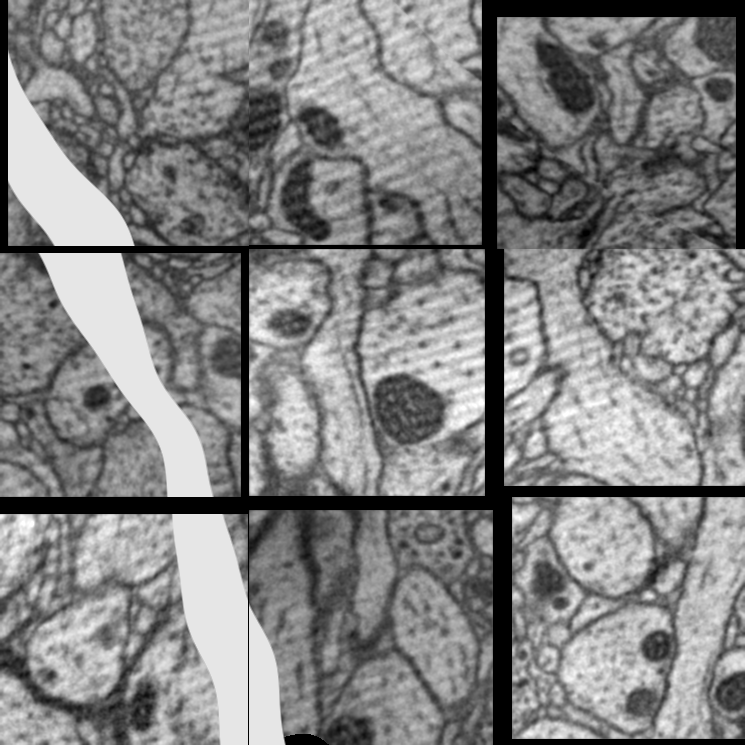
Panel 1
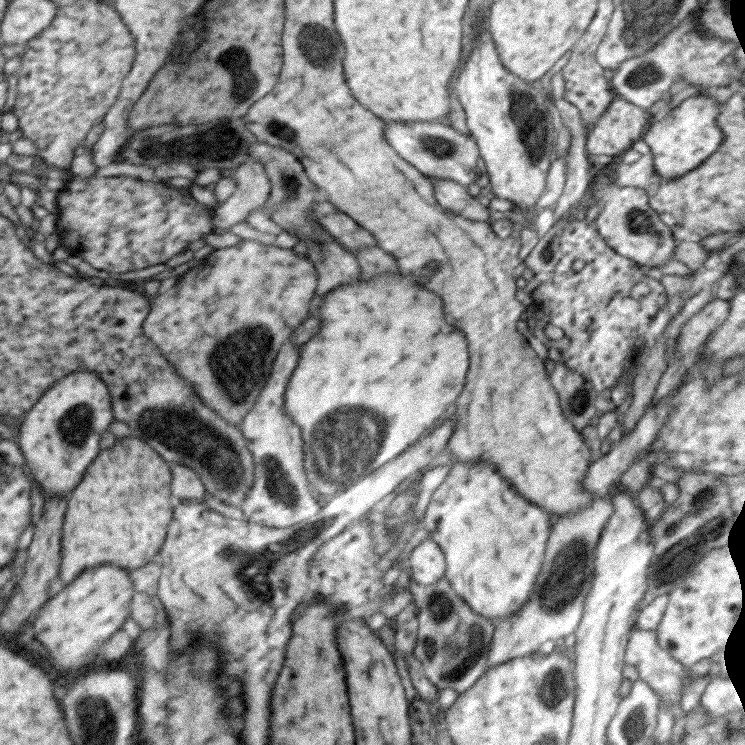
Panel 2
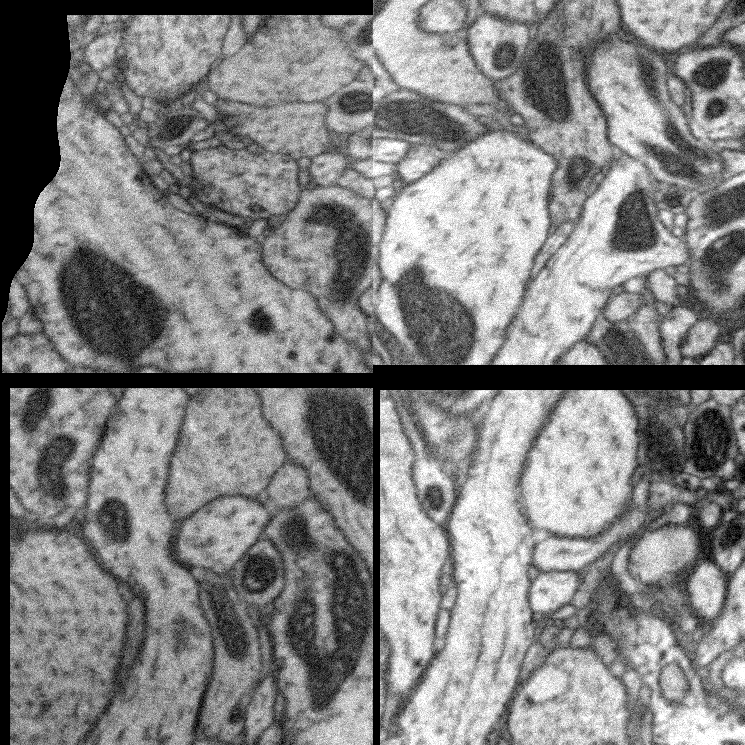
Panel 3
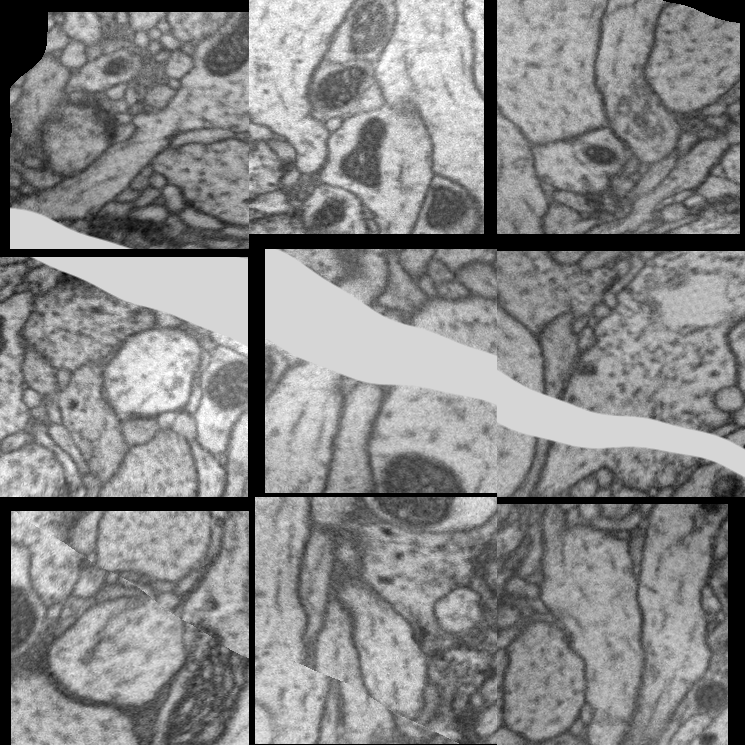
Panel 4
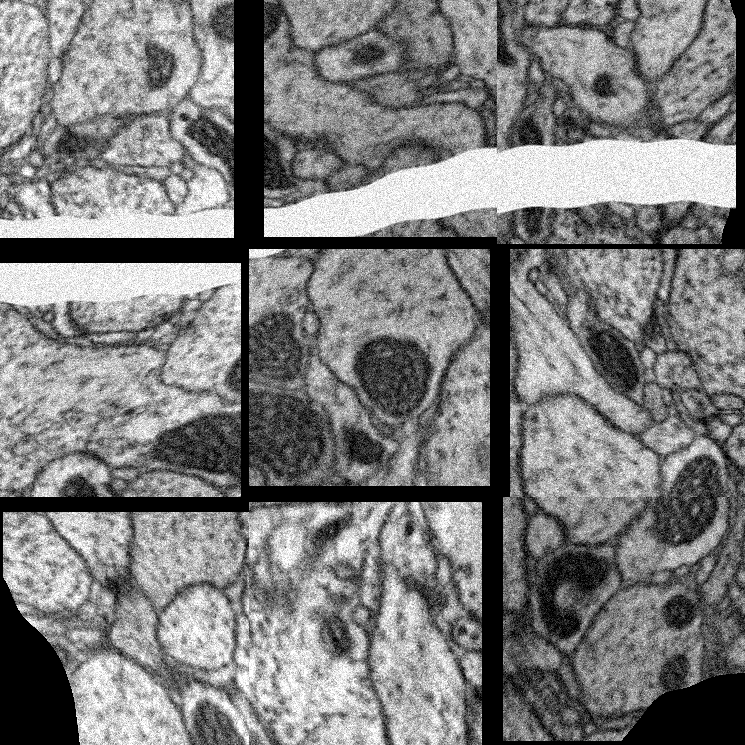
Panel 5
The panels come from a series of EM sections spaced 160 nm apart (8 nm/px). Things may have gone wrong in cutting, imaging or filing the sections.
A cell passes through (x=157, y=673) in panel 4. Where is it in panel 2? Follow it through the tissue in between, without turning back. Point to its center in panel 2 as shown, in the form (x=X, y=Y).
(x=88, y=612)

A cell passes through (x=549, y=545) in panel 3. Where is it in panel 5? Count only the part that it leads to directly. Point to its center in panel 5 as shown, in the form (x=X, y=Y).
(x=665, y=439)

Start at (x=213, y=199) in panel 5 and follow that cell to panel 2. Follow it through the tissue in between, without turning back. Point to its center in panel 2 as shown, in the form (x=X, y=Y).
(x=251, y=192)

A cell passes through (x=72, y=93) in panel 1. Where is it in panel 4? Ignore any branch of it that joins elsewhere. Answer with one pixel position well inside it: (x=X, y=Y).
(x=82, y=23)

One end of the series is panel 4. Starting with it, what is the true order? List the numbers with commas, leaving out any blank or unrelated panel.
4, 1, 2, 5, 3

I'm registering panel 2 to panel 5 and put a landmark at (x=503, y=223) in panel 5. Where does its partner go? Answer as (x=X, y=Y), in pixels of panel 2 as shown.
(x=524, y=283)

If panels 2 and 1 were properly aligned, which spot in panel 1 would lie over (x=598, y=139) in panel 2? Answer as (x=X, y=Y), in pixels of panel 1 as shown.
(x=655, y=133)

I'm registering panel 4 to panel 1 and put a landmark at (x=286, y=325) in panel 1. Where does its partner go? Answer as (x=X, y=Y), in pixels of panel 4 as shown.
(x=356, y=290)

